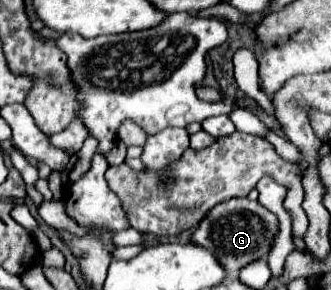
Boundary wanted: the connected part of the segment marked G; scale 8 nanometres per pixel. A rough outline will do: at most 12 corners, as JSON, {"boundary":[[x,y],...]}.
{"boundary":[[234,198],[210,210],[192,242],[236,274],[268,256],[278,220]]}

